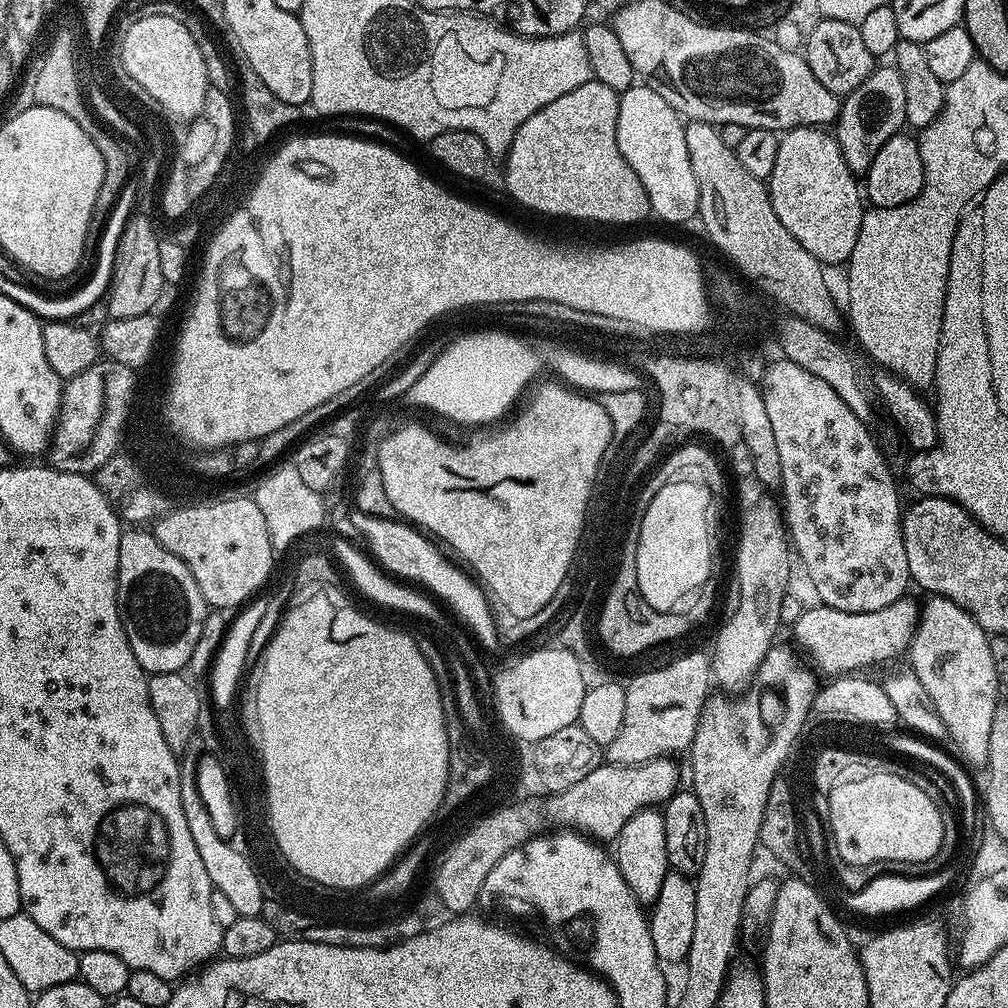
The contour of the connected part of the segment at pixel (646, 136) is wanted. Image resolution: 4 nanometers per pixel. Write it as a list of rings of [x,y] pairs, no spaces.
[[[633,86],[619,93],[618,150],[622,150],[622,158],[626,158],[638,174],[648,194],[652,212],[668,224],[680,224],[691,216],[693,219],[700,210],[698,178],[694,178],[694,166],[690,166],[684,124],[655,87],[640,87]]]

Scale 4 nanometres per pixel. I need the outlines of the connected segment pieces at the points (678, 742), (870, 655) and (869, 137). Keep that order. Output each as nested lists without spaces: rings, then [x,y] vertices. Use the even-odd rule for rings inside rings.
[[[692,652],[689,656],[680,656],[661,668],[652,668],[649,672],[640,672],[632,681],[627,681],[624,693],[626,694],[626,714],[622,718],[622,730],[618,736],[606,745],[606,760],[610,764],[644,764],[659,756],[672,756],[689,747],[698,730],[698,718],[708,701],[710,687],[714,684],[714,677],[707,655]]]
[[[908,594],[898,598],[896,602],[882,610],[869,612],[847,612],[837,608],[815,607],[805,607],[803,614],[796,619],[796,623],[791,625],[790,632],[796,635],[795,647],[801,653],[804,651],[812,659],[811,665],[817,673],[825,672],[825,677],[828,678],[835,678],[841,674],[856,674],[864,670],[867,664],[878,660],[888,660],[891,656],[898,655],[899,652],[900,655],[907,653],[908,645],[912,642],[912,635],[916,633],[916,623],[920,620],[921,609],[921,605],[915,604],[911,600],[911,595]]]
[[[895,65],[875,67],[862,85],[843,97],[839,114],[834,121],[834,135],[846,158],[846,166],[857,174],[867,174],[874,154],[886,146],[891,136],[897,135],[905,125],[906,90],[903,89],[901,72]]]

